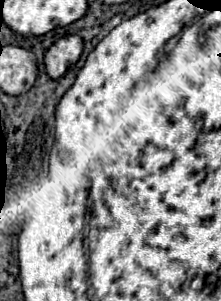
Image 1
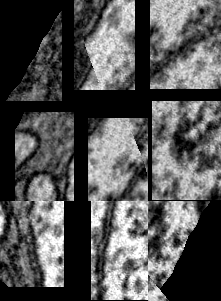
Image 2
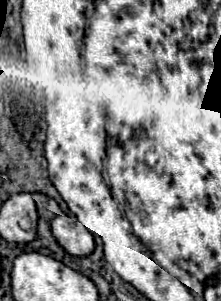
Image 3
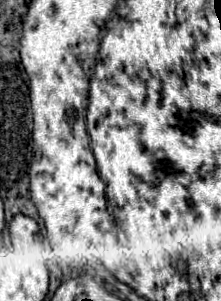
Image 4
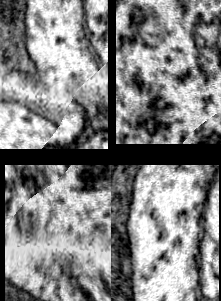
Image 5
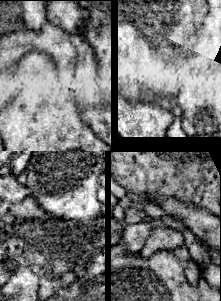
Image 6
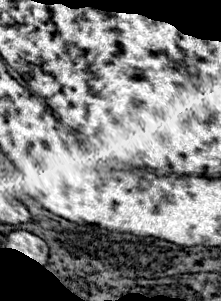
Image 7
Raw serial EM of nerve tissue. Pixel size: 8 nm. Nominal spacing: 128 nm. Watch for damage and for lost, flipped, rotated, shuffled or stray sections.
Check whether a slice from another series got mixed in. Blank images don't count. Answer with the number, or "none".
6

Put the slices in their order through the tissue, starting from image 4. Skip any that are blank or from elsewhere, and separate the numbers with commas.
4, 7, 1, 5, 3, 2

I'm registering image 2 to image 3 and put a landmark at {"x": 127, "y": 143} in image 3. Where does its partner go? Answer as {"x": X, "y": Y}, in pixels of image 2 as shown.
{"x": 142, "y": 196}

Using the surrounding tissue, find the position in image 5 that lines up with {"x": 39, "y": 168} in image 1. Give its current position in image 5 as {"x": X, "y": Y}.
{"x": 120, "y": 296}

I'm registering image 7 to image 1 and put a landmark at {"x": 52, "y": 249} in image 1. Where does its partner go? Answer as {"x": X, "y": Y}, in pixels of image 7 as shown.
{"x": 190, "y": 209}

